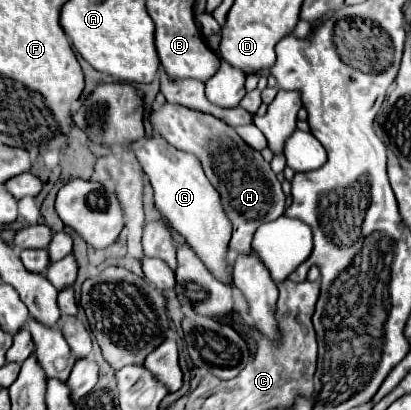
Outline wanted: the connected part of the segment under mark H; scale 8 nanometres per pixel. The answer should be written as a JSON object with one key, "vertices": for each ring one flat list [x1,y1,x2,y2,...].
{"vertices":[[163,104,157,110,153,110,151,124,155,128,155,134,163,136,171,146,191,152,201,160,205,176,219,192,223,210,233,224,229,250,235,250,239,254,249,254,251,240,259,224,275,220,285,212,285,194,269,162,263,160,261,152,249,148,239,138,235,128,231,128,223,120,217,120,215,116,197,110,189,110,179,104]]}

